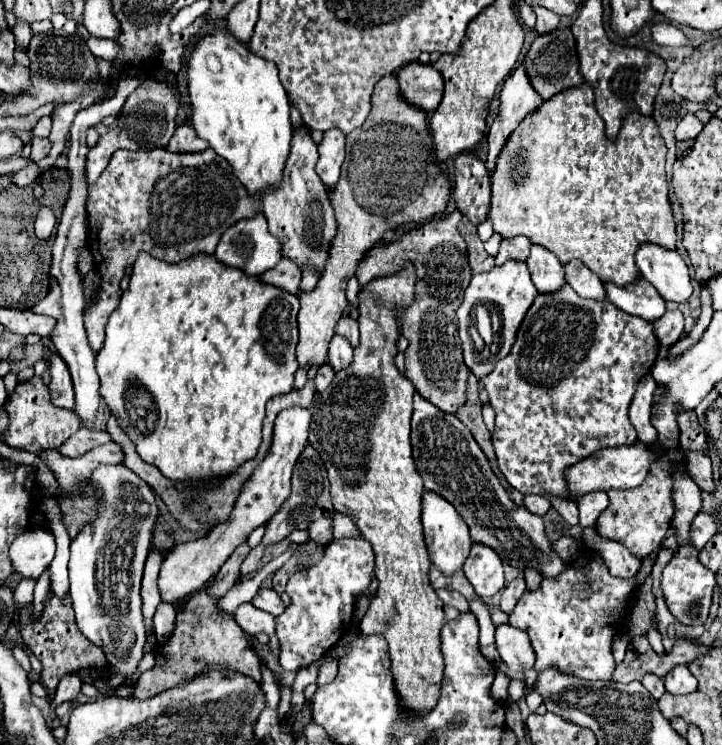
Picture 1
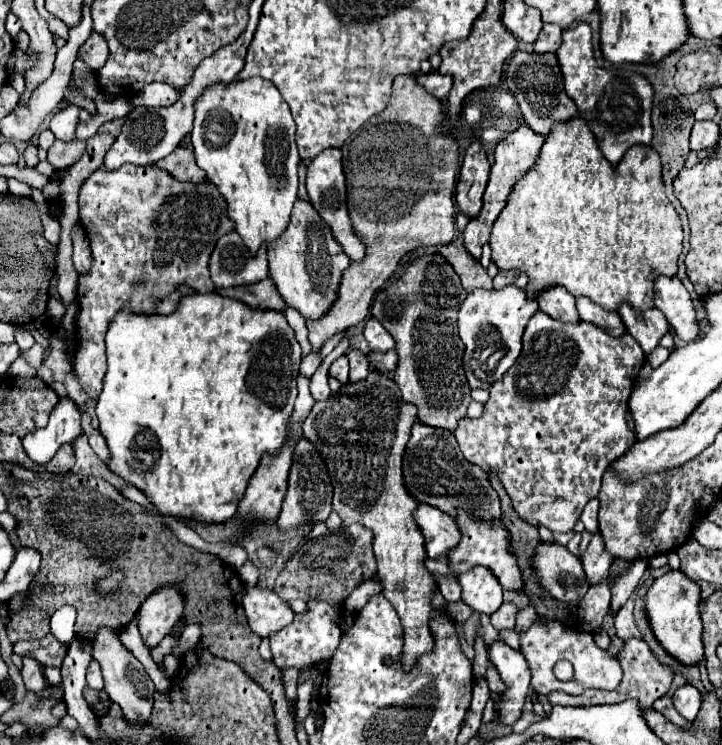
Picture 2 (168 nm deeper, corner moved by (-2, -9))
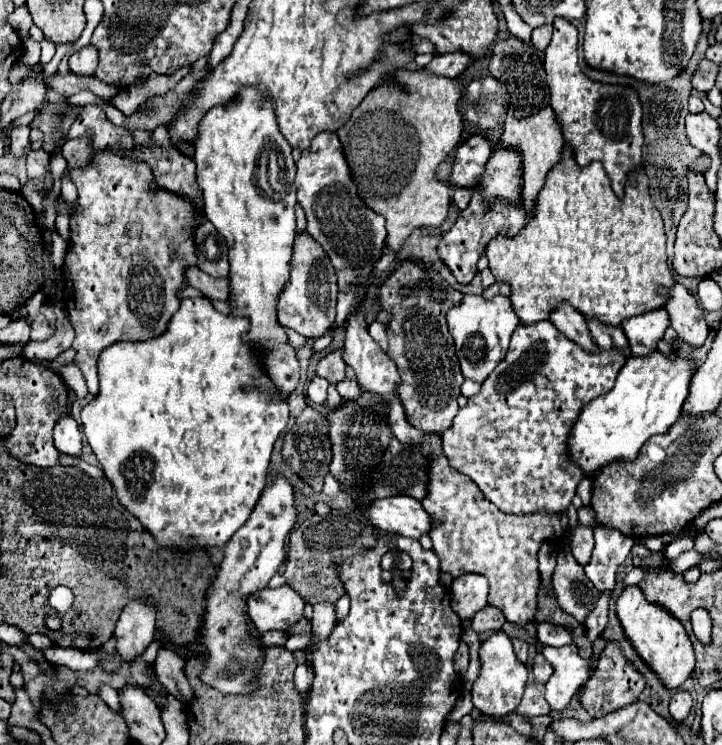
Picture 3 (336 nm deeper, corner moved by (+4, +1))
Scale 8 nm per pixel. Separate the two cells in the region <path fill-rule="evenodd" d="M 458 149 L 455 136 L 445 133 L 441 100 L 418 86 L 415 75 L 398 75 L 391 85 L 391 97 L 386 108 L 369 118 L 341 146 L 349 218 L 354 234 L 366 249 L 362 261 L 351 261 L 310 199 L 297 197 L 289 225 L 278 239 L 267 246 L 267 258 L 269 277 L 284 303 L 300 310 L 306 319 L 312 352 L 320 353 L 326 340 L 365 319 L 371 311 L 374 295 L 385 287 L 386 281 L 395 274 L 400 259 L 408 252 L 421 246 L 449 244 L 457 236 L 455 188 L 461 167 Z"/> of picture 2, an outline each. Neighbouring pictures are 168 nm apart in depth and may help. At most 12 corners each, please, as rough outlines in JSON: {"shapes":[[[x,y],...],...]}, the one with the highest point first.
{"shapes":[[[398,75],[341,146],[362,261],[306,319],[311,351],[356,326],[401,258],[458,232],[459,144]],[[310,203],[267,246],[287,307],[321,319],[351,264]]]}

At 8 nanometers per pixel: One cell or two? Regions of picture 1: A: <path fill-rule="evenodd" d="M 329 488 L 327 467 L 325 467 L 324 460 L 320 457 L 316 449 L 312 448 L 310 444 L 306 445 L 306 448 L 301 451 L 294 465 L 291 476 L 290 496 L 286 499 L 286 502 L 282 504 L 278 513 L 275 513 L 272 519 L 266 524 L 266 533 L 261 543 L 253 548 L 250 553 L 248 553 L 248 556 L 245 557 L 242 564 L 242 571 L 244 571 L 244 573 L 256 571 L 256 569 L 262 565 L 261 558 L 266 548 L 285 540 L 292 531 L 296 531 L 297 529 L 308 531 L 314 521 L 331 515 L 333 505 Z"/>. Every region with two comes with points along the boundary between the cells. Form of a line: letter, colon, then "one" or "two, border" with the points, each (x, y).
A: one

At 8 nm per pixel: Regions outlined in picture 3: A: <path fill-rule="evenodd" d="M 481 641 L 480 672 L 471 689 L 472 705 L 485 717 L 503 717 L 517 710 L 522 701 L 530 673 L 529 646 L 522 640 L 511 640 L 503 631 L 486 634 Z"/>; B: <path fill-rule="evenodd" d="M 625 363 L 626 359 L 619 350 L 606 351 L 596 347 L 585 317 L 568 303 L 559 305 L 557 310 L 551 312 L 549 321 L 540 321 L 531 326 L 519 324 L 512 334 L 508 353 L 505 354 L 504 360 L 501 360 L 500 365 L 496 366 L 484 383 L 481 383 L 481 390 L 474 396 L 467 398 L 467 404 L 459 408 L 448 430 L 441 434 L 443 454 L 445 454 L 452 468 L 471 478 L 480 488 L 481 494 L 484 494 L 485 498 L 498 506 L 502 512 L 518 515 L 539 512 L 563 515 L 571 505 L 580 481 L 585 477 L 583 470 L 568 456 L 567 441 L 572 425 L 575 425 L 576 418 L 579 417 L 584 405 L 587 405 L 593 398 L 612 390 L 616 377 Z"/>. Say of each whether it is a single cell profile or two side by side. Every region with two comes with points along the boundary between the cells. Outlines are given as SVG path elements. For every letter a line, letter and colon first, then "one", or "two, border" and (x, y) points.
A: two, border (511, 640), (515, 655), (529, 666)
B: two, border (548, 321), (581, 348), (591, 351), (598, 348)

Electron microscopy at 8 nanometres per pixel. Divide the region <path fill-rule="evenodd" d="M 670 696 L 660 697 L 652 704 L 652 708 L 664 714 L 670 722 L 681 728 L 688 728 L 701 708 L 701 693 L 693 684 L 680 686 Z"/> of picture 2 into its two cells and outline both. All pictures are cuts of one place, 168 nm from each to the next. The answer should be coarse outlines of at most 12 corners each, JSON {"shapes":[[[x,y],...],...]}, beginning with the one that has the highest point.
{"shapes":[[[693,684],[680,686],[672,702],[686,721],[701,708],[701,693]],[[670,696],[656,699],[652,708],[664,714],[678,727],[688,728],[686,721],[674,708]]]}

